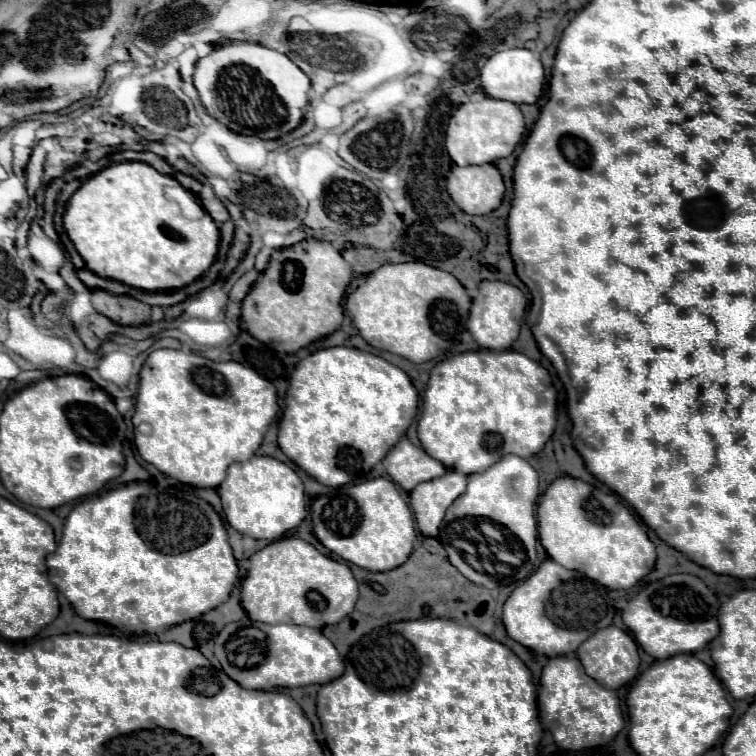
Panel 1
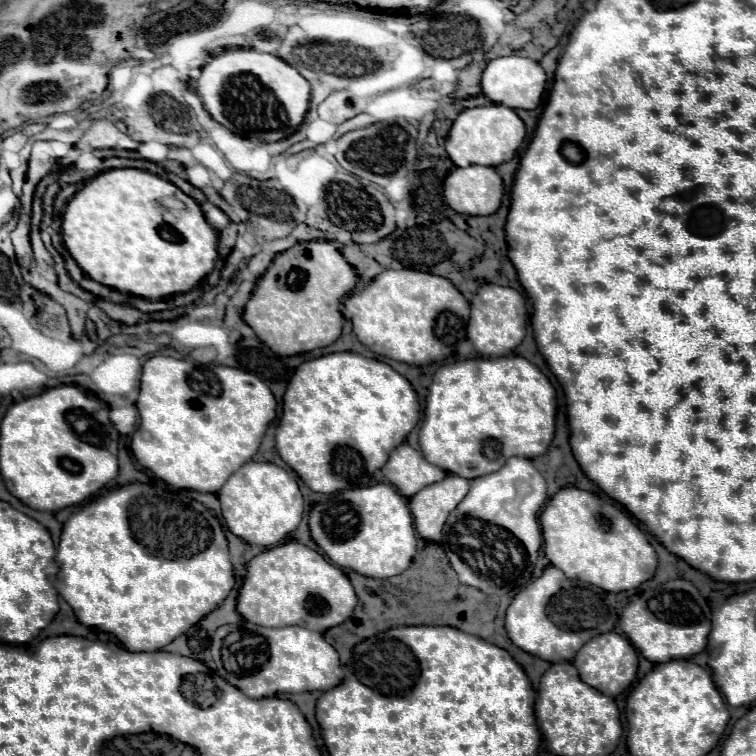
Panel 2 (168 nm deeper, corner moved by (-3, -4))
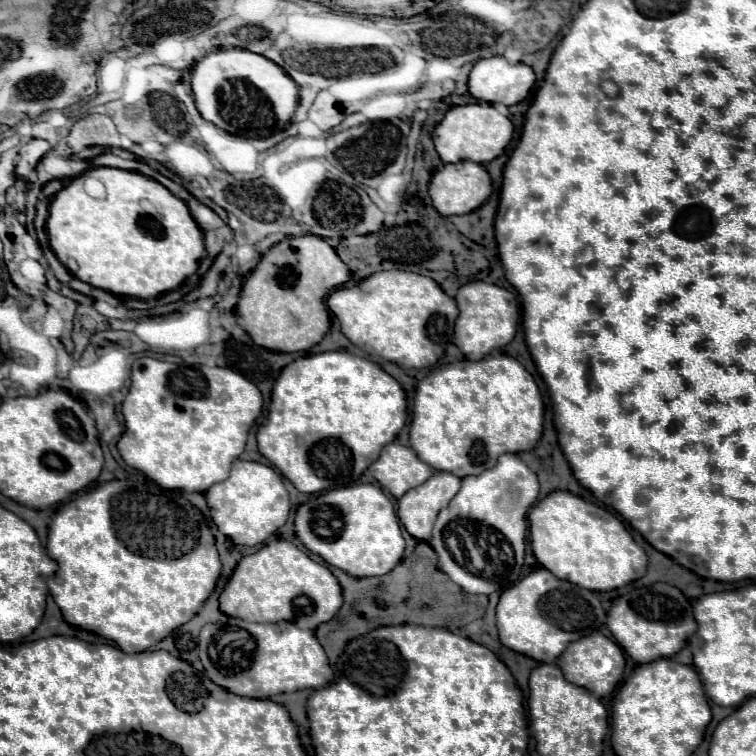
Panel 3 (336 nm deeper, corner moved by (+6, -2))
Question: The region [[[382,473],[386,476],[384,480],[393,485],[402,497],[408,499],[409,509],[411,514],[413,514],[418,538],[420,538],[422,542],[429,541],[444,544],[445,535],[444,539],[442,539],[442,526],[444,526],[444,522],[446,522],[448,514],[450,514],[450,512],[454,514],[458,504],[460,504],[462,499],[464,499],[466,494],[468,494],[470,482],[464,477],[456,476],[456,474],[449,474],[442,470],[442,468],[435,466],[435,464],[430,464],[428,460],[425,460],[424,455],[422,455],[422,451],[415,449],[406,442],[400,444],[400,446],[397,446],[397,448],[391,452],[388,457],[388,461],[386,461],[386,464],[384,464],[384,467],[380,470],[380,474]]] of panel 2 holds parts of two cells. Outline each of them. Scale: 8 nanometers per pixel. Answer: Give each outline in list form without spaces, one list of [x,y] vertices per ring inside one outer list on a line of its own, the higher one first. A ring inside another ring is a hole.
[[[402,443],[388,457],[388,461],[380,470],[384,480],[397,489],[402,497],[409,499],[422,488],[441,482],[447,472],[425,460],[422,451]]]
[[[449,474],[441,480],[441,482],[436,482],[435,484],[430,484],[429,486],[422,488],[408,499],[409,509],[411,514],[413,514],[415,529],[418,535],[418,538],[422,542],[439,542],[444,544],[444,539],[442,539],[442,526],[448,518],[450,512],[454,514],[458,504],[462,502],[462,499],[465,498],[470,489],[470,482],[461,476],[456,476],[456,474]]]

